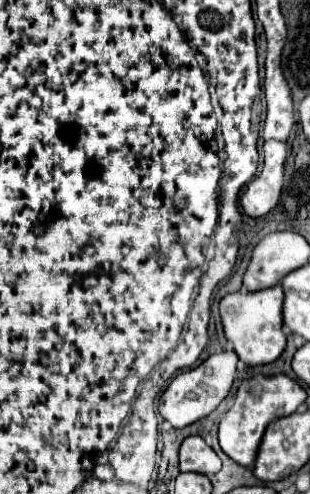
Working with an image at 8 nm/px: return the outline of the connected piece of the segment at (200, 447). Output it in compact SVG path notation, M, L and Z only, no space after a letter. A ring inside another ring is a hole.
M189 436L183 440L179 452L179 464L181 472L197 472L205 476L211 476L221 470L219 456L213 452L211 446L205 444L201 436Z

